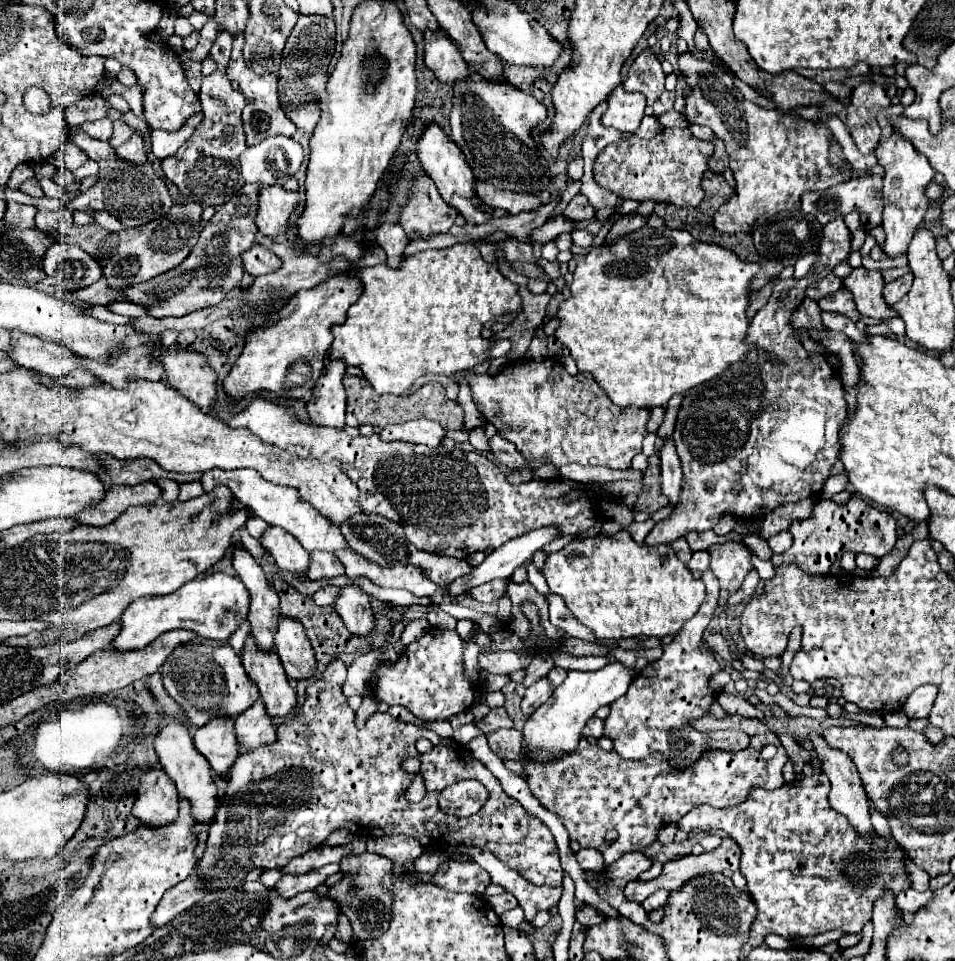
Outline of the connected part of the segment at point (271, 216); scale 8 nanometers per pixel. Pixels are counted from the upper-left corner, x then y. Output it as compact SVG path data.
M282 186L260 188L256 214L258 230L268 238L284 234L284 224L288 222L296 206L298 206L298 192L288 192Z

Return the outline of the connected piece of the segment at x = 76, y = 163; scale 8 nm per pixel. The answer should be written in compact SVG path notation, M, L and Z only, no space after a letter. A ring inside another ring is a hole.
M70 140L60 146L60 154L62 154L64 166L66 166L68 170L76 170L76 168L80 168L80 166L88 160L88 158L84 156L84 152L82 152L78 146L70 144Z

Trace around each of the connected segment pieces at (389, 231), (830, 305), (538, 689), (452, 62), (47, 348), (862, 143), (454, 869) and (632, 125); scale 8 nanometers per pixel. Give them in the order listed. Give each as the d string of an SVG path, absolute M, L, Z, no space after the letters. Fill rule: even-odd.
M382 222L382 224L378 224L378 226L374 228L372 234L374 234L376 242L386 250L386 254L388 254L388 264L390 264L390 266L396 266L398 262L404 260L402 252L404 252L404 248L406 248L406 244L408 244L408 236L406 236L406 232L402 230L400 224Z
M840 288L838 292L832 292L832 294L828 294L828 296L824 296L824 298L820 298L820 308L822 310L830 310L830 312L840 312L840 314L846 314L848 318L852 318L854 322L858 320L858 310L854 308L854 302L850 300L850 294L844 290L844 288Z
M546 678L538 680L536 684L532 684L532 686L526 690L524 698L522 698L522 704L520 704L522 714L524 714L526 718L532 716L532 714L538 710L538 706L544 704L544 702L550 698L550 692L552 692L552 688L550 688L550 682L548 682Z
M442 30L424 32L424 64L444 84L452 84L454 80L470 74L458 46L446 34L442 34Z
M10 332L8 356L22 368L54 378L66 378L72 370L80 368L80 358L68 348L22 332Z
M860 84L858 88L854 88L850 104L846 108L846 126L862 154L870 154L880 140L880 126L876 124L876 114L886 106L890 106L890 98L886 96L882 86Z
M448 858L432 876L432 882L450 892L484 894L488 884L492 884L490 874L482 870L476 862L458 862Z
M618 86L608 98L608 110L602 116L602 124L622 132L634 132L644 118L644 108L646 98L642 94L626 92L624 86Z

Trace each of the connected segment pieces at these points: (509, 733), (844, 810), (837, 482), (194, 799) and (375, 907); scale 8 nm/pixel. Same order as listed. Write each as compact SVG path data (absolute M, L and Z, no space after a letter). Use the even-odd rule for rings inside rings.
M502 728L496 732L488 734L488 742L494 754L498 754L502 760L510 758L510 760L520 760L522 754L522 732L518 732L516 728Z
M814 730L808 732L808 740L812 742L814 752L816 752L818 760L822 762L822 772L830 778L830 784L832 784L832 790L830 790L830 806L832 806L836 812L844 814L844 816L850 820L850 824L854 824L854 828L856 828L860 834L864 834L866 838L872 838L874 828L872 828L872 822L870 822L868 800L866 800L866 792L864 792L862 780L860 780L860 776L858 776L858 770L854 768L854 762L852 762L850 756L846 756L844 752L832 748L832 746L824 740L824 736L818 734L818 732L814 732Z
M842 472L840 476L832 476L832 478L828 478L828 480L826 480L826 486L824 486L824 490L822 490L820 498L822 498L822 500L832 498L834 494L842 492L844 488L846 488L846 474Z
M172 722L172 724L164 726L154 738L154 750L158 754L162 770L172 778L180 796L190 800L192 814L198 820L196 832L198 834L206 832L210 826L208 822L214 818L214 812L218 808L218 786L216 786L216 780L214 780L214 774L212 774L208 760L196 750L196 746L192 742L190 728L184 722Z
M368 850L362 854L346 854L340 860L340 872L344 874L344 878L334 886L330 886L330 898L334 898L340 910L348 916L354 936L374 938L386 932L390 924L390 904L392 904L390 860Z

